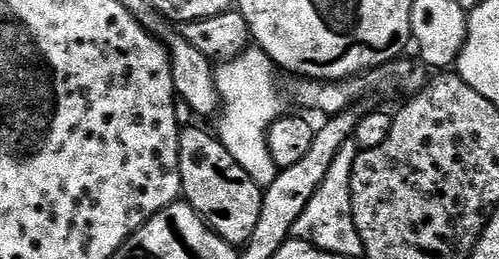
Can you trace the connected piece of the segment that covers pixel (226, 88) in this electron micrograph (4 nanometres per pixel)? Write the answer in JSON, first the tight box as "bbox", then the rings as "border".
{"bbox":[214,47,283,187],"border":[[[247,47],[233,59],[226,59],[215,68],[214,78],[220,98],[220,116],[216,136],[222,146],[263,187],[276,179],[278,168],[268,151],[268,131],[277,117],[283,116],[282,93],[274,78],[276,66],[263,49]]]}

